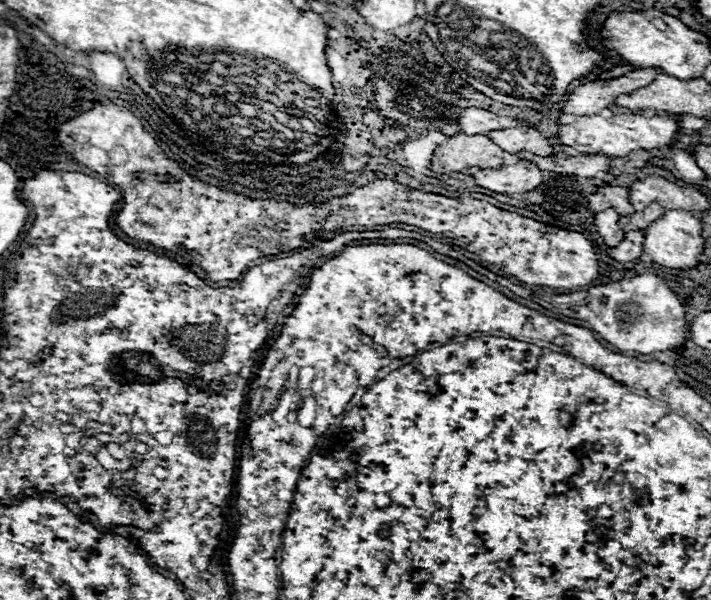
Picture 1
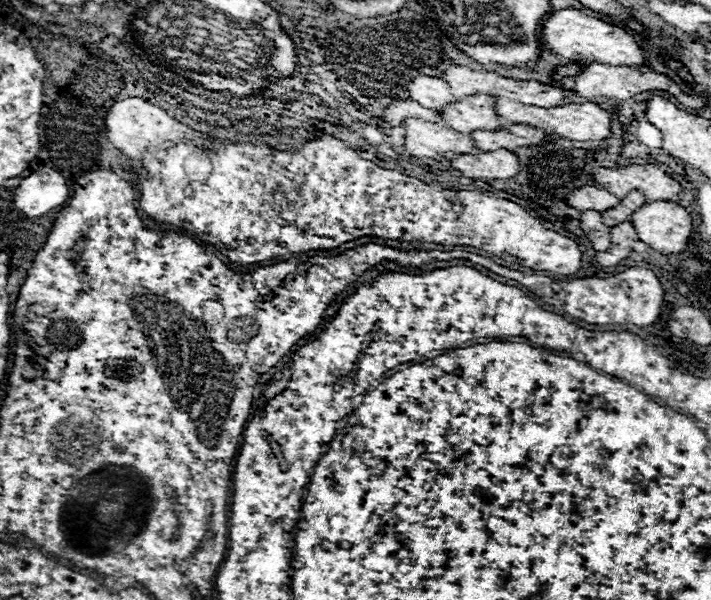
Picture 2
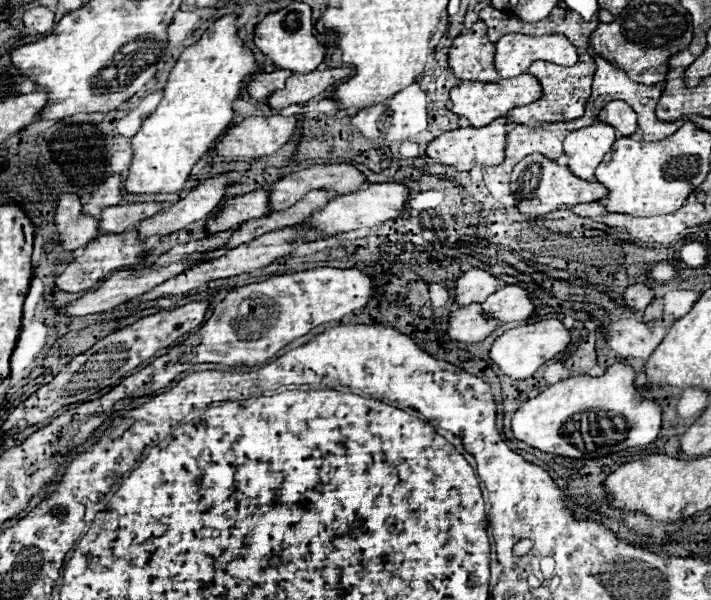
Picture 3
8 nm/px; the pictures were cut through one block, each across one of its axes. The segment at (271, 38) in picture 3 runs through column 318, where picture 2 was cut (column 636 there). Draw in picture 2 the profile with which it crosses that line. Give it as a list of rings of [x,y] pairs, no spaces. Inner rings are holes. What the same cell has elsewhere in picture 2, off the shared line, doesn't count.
[[[562,8],[554,10],[542,26],[542,46],[562,58],[576,60],[576,62],[606,62],[612,66],[644,66],[644,54],[634,36],[626,30],[606,24],[598,18],[586,16],[576,8]]]

